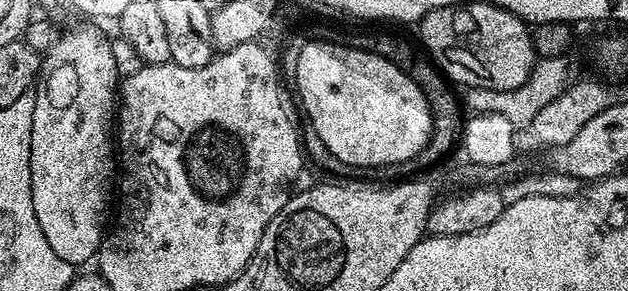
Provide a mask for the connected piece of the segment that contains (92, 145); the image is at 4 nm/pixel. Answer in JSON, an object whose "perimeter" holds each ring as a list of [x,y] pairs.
{"perimeter":[[[85,22],[89,24],[77,24],[74,26],[70,32],[65,32],[54,39],[53,45],[50,46],[48,52],[44,53],[42,62],[41,62],[41,74],[37,77],[37,83],[35,85],[35,95],[33,96],[33,101],[35,102],[35,110],[32,112],[29,118],[29,129],[31,130],[31,202],[35,206],[35,218],[39,218],[39,230],[43,230],[43,238],[47,238],[47,243],[51,246],[51,250],[55,250],[55,254],[59,254],[59,258],[63,262],[74,266],[80,266],[80,264],[85,264],[94,259],[97,254],[98,248],[101,246],[101,241],[106,239],[107,236],[107,227],[105,228],[105,215],[110,215],[111,204],[109,208],[109,195],[114,195],[115,192],[115,105],[119,100],[119,77],[117,75],[117,67],[115,66],[115,54],[111,54],[111,40],[110,37],[105,37],[99,29],[96,28],[96,23]]]}

